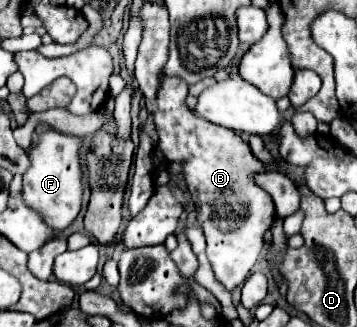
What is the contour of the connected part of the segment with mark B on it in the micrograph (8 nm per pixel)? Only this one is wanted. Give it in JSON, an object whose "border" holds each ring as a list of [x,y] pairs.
{"border":[[[161,78],[155,110],[159,150],[169,162],[183,166],[185,184],[197,204],[197,220],[207,238],[207,258],[215,278],[227,290],[233,290],[245,284],[263,248],[263,234],[275,220],[275,206],[271,196],[251,180],[251,174],[261,172],[263,166],[253,156],[249,144],[237,132],[193,114],[183,102],[183,96],[187,96],[187,84],[183,80]]]}

